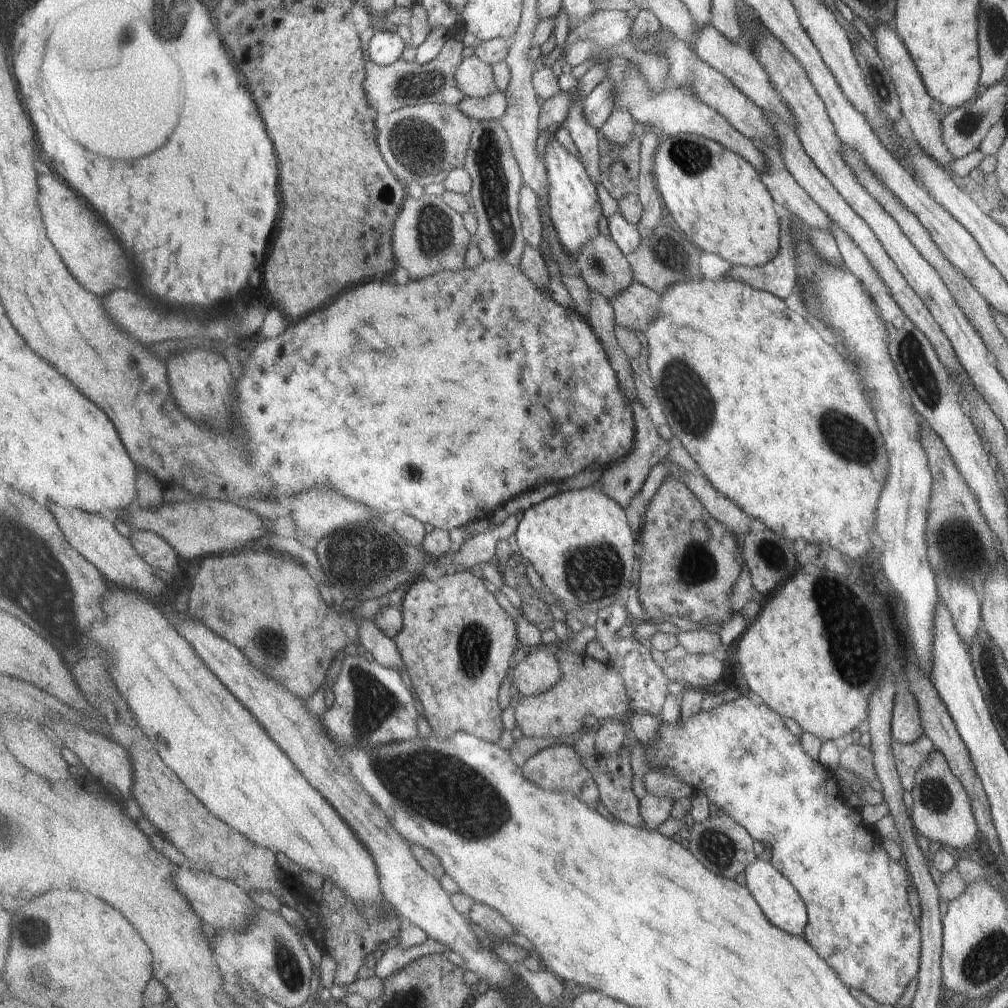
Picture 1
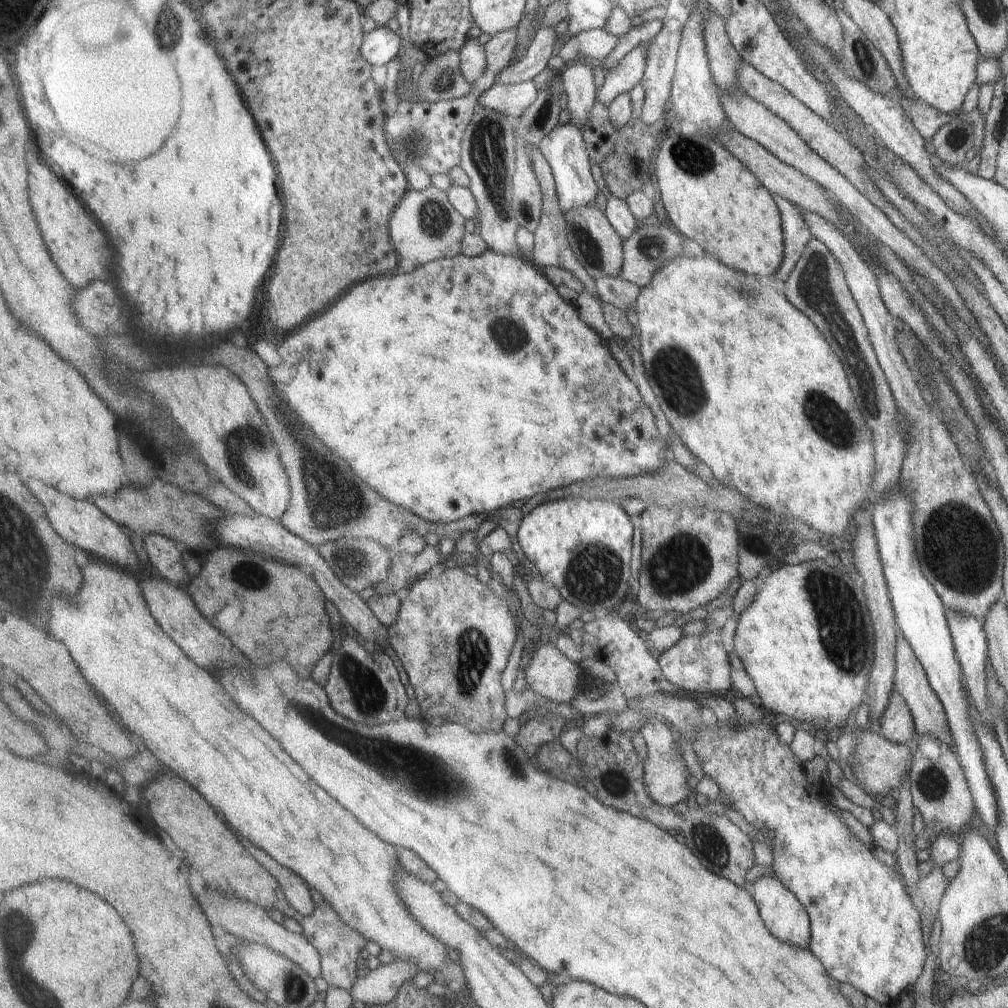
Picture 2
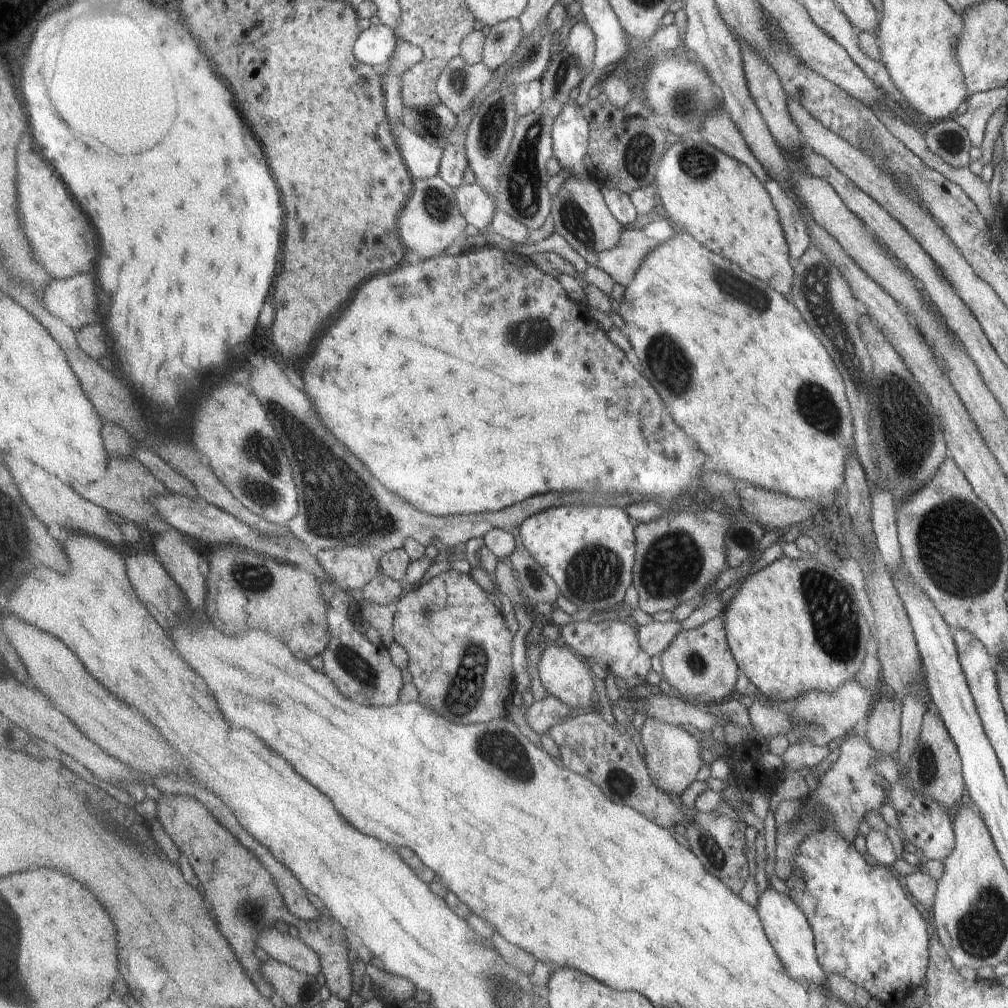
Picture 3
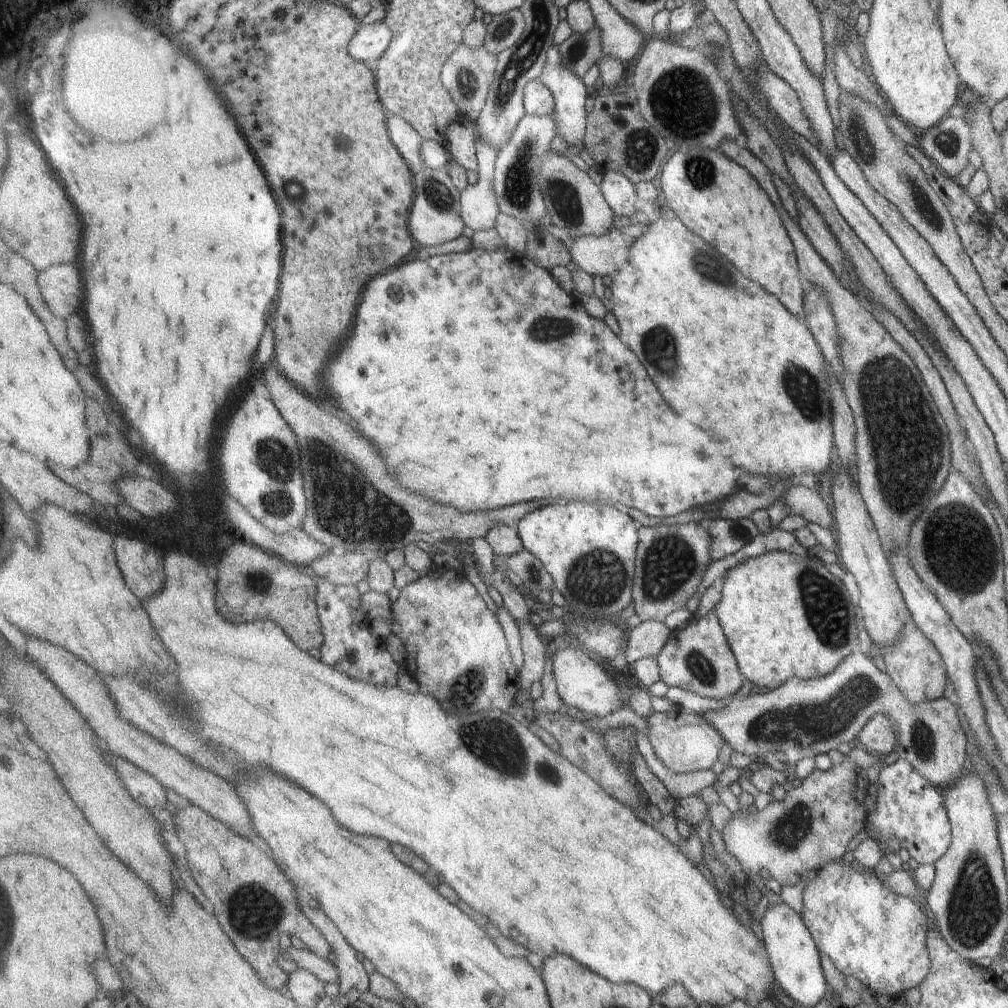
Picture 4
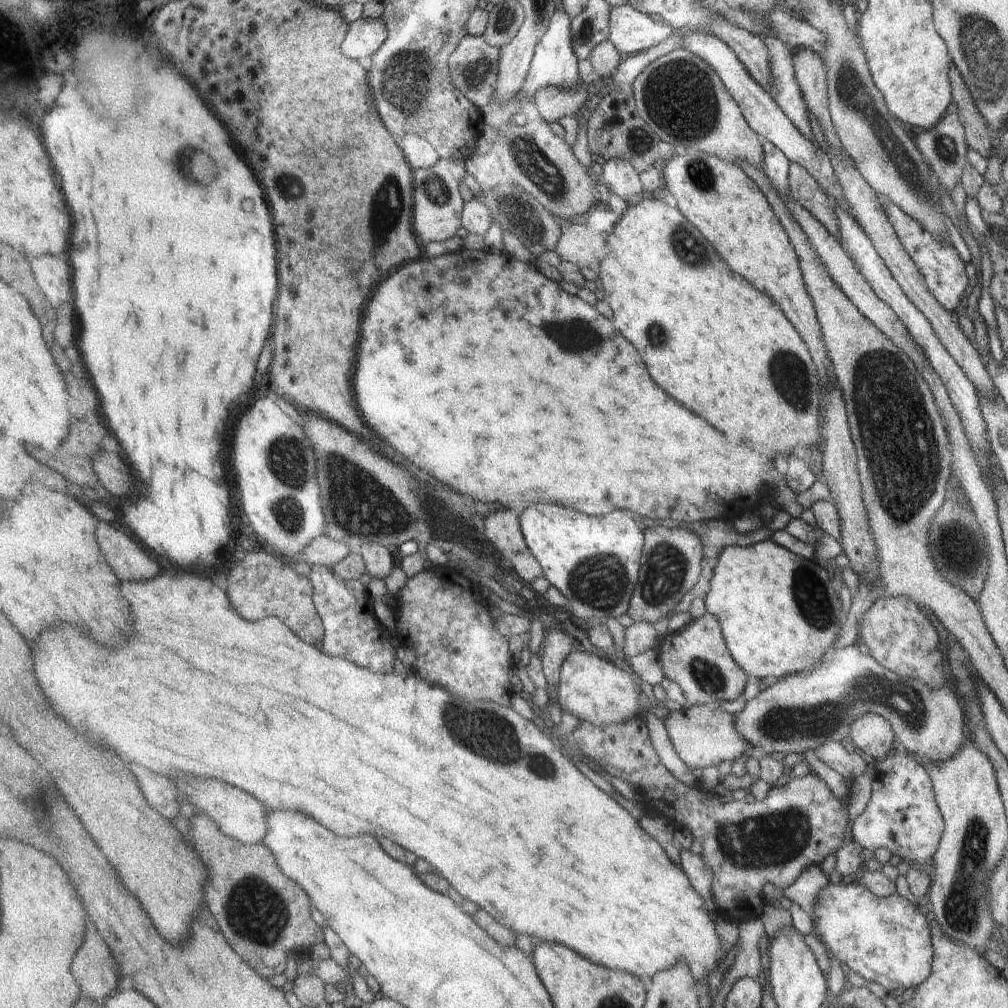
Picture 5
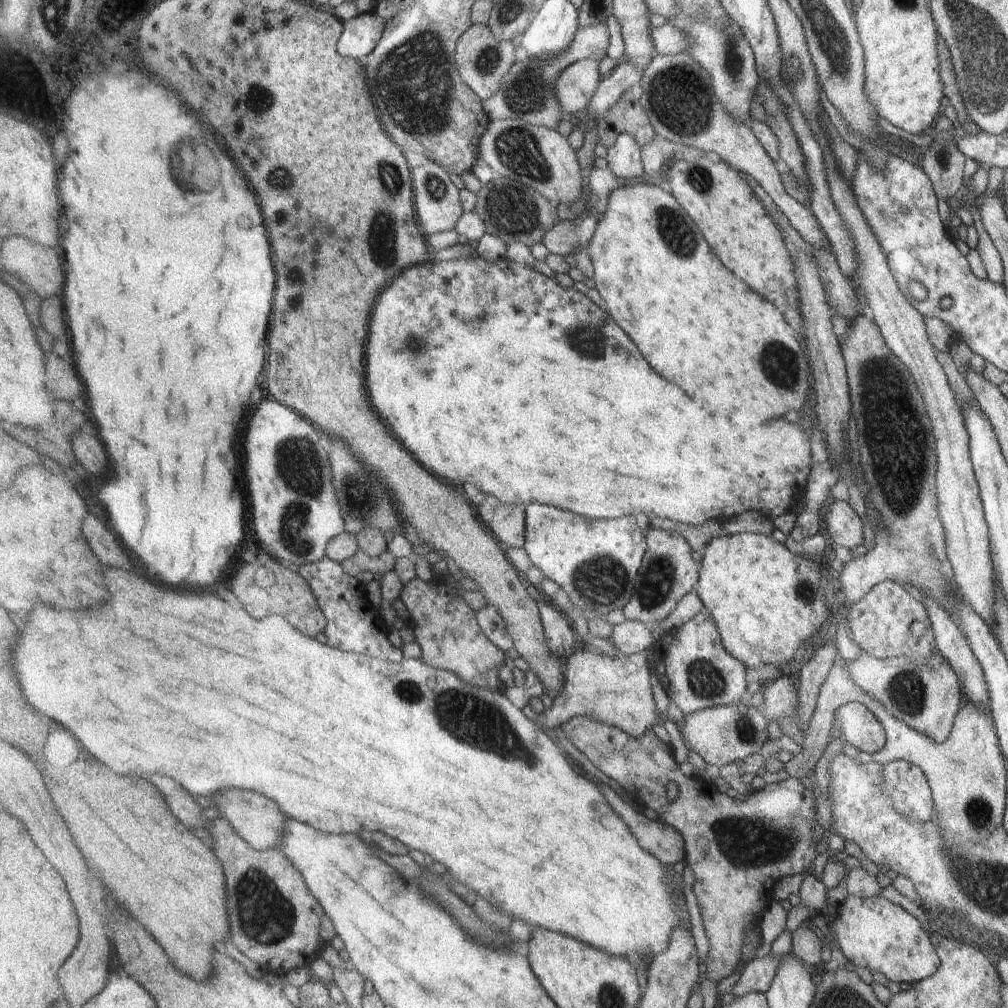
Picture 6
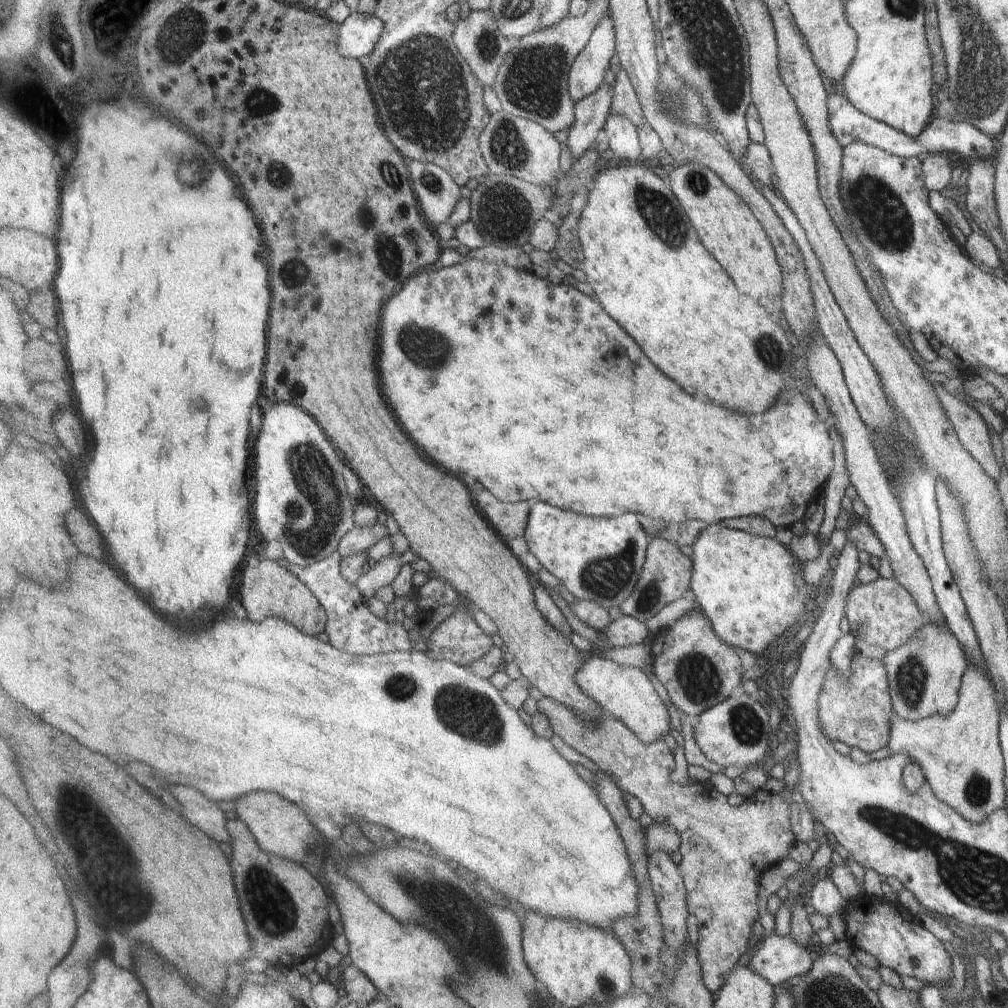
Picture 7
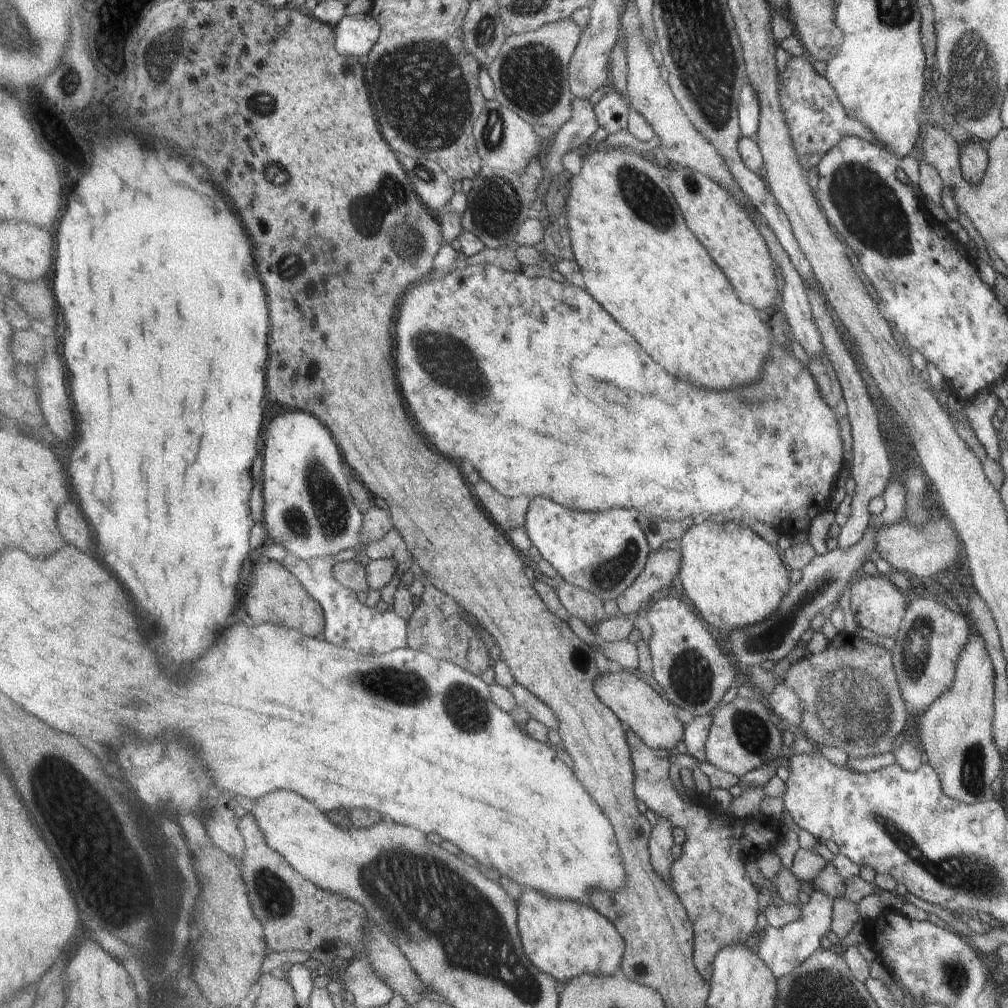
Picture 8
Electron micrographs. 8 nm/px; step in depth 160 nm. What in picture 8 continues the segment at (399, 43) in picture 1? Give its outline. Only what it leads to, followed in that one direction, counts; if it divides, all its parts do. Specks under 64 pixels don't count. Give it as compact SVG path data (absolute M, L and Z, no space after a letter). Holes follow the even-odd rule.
M371 14L347 15L337 27L337 50L343 56L368 56L380 39L381 25Z

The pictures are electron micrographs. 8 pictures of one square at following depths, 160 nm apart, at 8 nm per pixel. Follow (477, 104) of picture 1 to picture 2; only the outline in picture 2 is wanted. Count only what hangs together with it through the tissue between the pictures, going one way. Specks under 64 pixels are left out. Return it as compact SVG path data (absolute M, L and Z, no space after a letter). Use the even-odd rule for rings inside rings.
M533 81L489 87L478 100L486 109L497 111L518 121L538 99L539 90Z

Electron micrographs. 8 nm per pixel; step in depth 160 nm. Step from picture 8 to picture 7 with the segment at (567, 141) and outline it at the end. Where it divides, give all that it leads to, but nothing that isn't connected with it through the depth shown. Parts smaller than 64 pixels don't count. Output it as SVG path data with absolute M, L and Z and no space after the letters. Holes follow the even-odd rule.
M606 85L587 98L576 103L576 123L570 128L568 147L577 160L585 151L597 142L599 132L604 130L606 122L612 112L614 88L611 90Z

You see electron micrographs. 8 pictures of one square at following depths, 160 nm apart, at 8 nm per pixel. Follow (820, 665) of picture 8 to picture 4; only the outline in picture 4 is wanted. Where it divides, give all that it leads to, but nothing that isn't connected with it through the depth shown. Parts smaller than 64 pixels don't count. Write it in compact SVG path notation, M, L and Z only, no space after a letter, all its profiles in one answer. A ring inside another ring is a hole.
M878 714L866 719L863 728L856 734L854 744L860 745L867 752L884 756L896 748L896 732L888 716Z

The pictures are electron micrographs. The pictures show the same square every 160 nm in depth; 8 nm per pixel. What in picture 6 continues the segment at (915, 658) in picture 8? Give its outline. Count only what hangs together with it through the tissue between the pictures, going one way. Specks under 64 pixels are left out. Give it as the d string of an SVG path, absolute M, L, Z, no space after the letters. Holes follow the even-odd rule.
M939 652L931 653L921 665L916 665L905 657L883 660L861 653L857 658L846 661L846 669L854 685L879 703L895 720L901 721L910 729L928 736L937 743L943 742L946 736L949 736L953 719L964 698L958 678Z

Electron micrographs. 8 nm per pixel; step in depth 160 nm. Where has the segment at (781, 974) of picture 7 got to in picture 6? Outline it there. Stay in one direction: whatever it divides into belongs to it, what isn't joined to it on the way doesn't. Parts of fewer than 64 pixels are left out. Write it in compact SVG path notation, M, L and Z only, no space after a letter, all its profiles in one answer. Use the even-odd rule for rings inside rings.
M768 954L765 958L755 957L749 961L742 969L739 980L732 987L733 998L746 997L751 993L765 994L775 976L776 968L784 956L771 958Z

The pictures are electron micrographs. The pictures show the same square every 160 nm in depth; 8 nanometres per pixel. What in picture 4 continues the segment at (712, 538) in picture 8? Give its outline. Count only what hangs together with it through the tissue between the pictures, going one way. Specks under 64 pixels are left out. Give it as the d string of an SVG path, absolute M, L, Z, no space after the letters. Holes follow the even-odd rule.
M781 551L766 552L762 555L746 560L736 567L733 567L725 577L722 590L722 601L716 608L717 616L719 617L721 626L724 628L724 633L728 637L730 647L733 654L736 656L737 662L740 665L741 672L746 678L751 681L760 690L771 690L783 684L786 680L793 677L803 680L817 679L821 676L828 675L837 668L837 665L849 656L853 651L858 650L857 629L855 628L855 619L857 607L854 607L849 599L847 589L835 575L829 573L822 563L814 558L805 558L805 556L797 556Z

